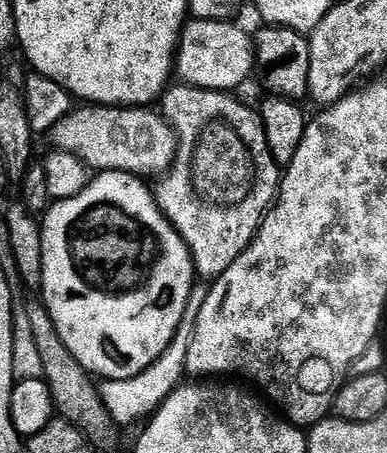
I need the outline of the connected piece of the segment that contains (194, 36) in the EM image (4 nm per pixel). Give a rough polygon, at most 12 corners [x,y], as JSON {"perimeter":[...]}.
{"perimeter":[[191,19],[176,72],[199,90],[234,90],[256,44],[234,22]]}

